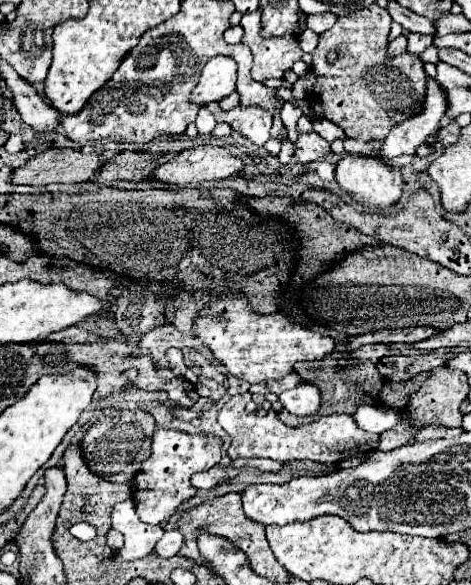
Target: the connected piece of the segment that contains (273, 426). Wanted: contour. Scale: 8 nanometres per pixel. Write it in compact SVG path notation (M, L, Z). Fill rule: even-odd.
M246 393L228 399L228 403L218 413L218 423L232 437L232 445L228 449L230 459L268 457L282 463L304 459L321 463L340 463L348 457L354 457L362 449L374 449L378 445L378 435L362 431L354 423L354 419L346 415L320 417L318 421L302 427L286 427L284 423L278 421L278 415L272 409L260 417L246 409Z

